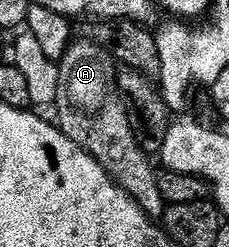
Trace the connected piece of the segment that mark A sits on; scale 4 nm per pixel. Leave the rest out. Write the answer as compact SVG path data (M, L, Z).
M94 41L88 43L72 42L64 57L58 63L60 85L53 104L54 110L59 110L57 126L71 143L76 143L82 151L87 151L103 166L105 173L120 187L133 202L141 208L152 221L162 220L165 204L161 191L157 189L157 167L142 149L139 148L131 122L129 121L129 107L119 89L120 76L115 75L117 64L115 59L104 47Z

